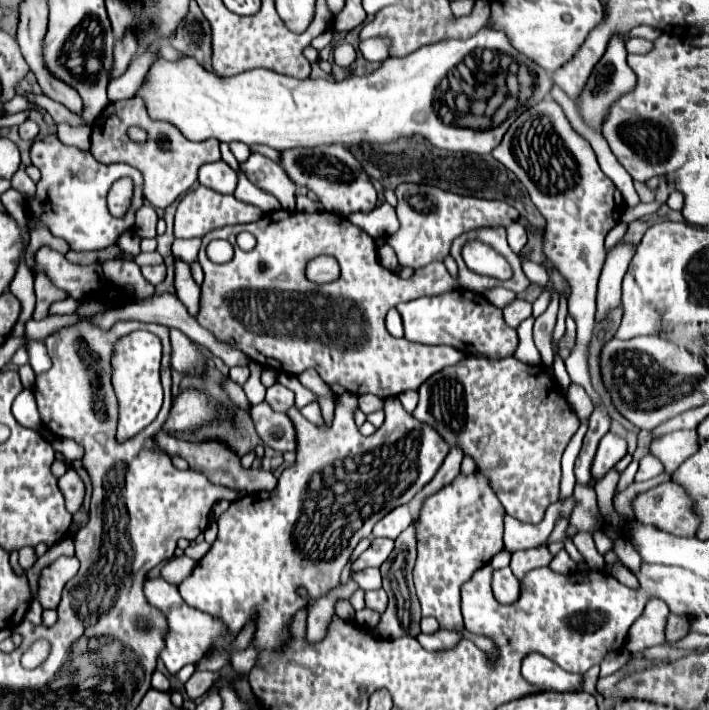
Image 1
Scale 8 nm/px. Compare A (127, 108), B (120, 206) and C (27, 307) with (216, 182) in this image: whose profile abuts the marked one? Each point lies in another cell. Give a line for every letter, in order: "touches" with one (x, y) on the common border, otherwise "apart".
A: touches (203, 164)
B: apart
C: apart

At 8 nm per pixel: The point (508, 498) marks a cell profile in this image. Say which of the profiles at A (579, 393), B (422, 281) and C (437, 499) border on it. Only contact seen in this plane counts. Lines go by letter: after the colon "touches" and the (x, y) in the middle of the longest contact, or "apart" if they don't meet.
A: touches (573, 410)
B: touches (441, 371)
C: touches (493, 489)

